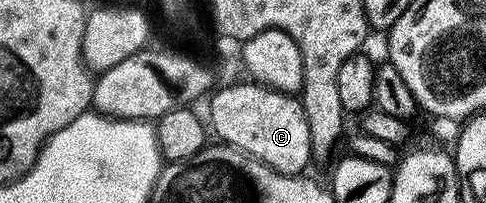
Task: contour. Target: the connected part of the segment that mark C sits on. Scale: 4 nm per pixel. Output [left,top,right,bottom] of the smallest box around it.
[207,82,312,176]

